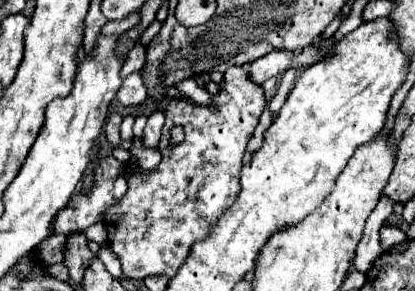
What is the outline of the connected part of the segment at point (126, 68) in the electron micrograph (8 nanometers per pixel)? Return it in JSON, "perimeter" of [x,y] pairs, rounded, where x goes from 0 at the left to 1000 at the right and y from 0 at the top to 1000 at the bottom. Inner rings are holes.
{"perimeter":[[[337,131],[313,172],[308,206],[304,206],[289,244],[294,278],[320,247],[337,244],[352,216],[352,168],[337,151]]]}

